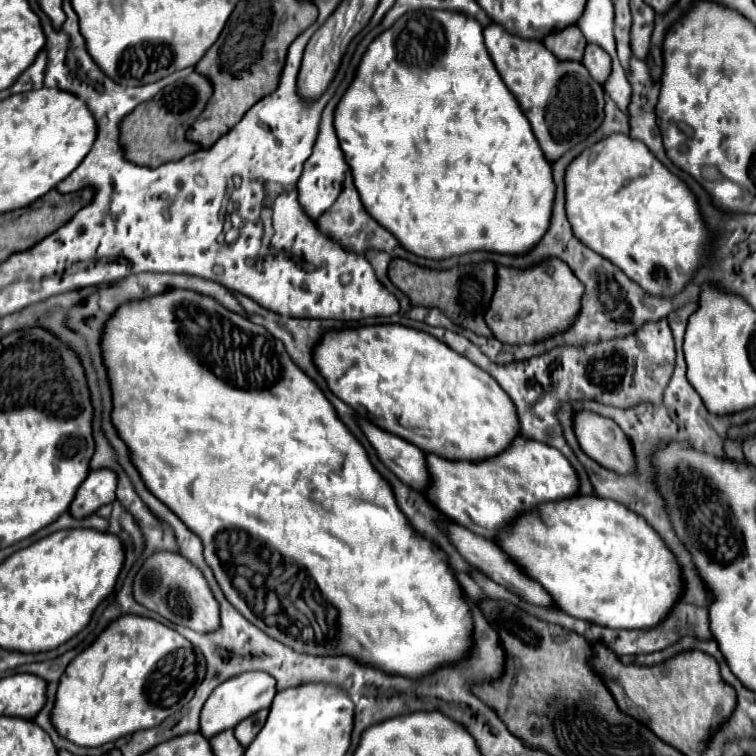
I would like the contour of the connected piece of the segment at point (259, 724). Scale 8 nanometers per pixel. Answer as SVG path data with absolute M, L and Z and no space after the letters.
M259 710L259 714L253 714L251 718L245 718L243 722L239 722L239 726L235 726L235 738L239 738L241 746L247 748L253 742L253 738L259 734L267 720L267 714L269 710Z

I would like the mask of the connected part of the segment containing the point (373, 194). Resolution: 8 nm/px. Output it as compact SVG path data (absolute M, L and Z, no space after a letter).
M425 10L425 12L411 12L399 18L391 30L379 34L367 48L357 76L351 82L349 90L341 98L337 112L335 112L335 128L339 136L341 150L345 154L347 164L351 166L355 186L361 194L361 202L365 210L381 224L395 234L399 244L423 258L429 260L443 260L451 256L463 256L469 252L497 252L509 256L523 256L529 254L545 236L551 226L553 204L555 204L555 182L551 174L551 164L545 160L539 142L527 122L525 114L521 112L515 96L505 86L503 78L499 76L485 44L483 44L483 28L473 18L465 14L447 12L447 10Z

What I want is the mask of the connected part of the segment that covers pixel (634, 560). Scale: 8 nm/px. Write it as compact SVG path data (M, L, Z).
M599 496L551 502L539 512L527 514L511 538L497 544L547 588L563 612L615 630L651 630L669 618L685 594L683 570L643 516Z

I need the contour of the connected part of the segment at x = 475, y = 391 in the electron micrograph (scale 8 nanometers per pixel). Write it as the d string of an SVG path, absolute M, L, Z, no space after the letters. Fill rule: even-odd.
M375 324L329 334L319 346L319 372L331 392L349 404L361 418L413 442L423 452L437 454L451 462L479 462L505 452L521 434L517 408L509 394L479 366L453 352L437 338L401 324Z

